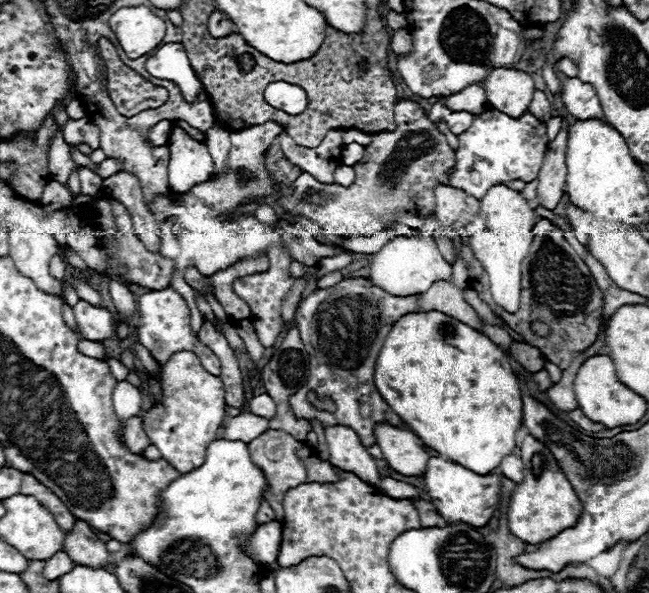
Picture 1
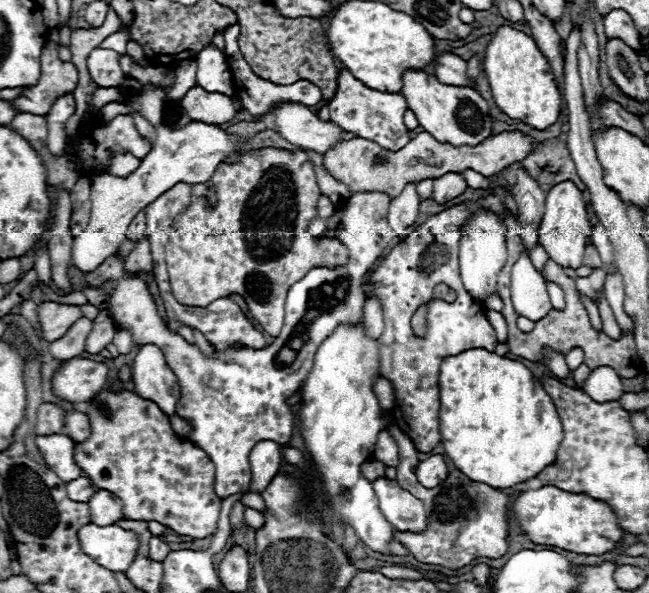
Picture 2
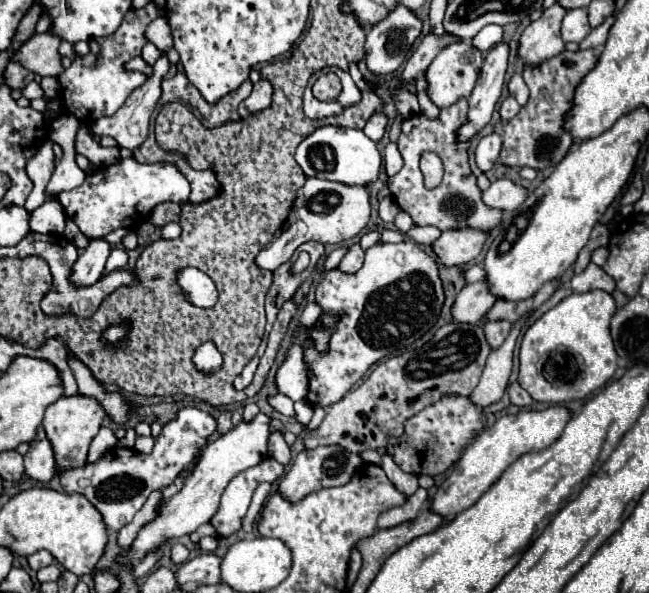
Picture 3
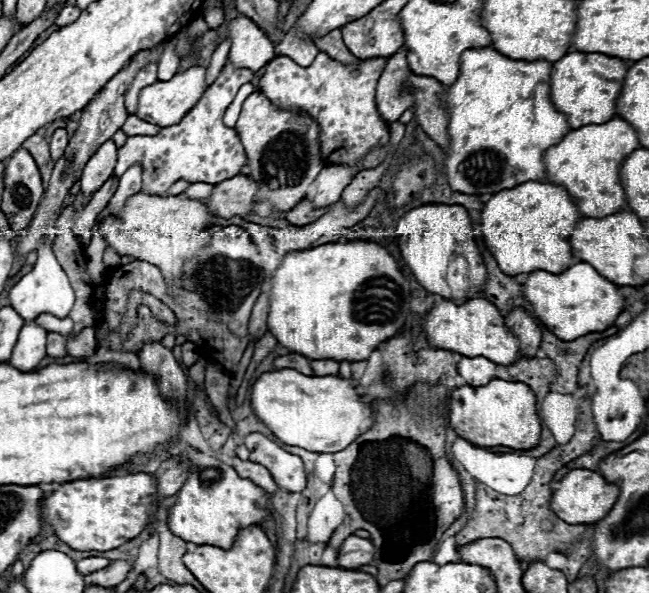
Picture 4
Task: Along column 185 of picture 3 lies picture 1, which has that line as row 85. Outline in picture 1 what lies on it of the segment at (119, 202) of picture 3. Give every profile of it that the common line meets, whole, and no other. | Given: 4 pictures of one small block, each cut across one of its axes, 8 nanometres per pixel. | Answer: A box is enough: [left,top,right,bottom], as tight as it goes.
[145,42,204,104]

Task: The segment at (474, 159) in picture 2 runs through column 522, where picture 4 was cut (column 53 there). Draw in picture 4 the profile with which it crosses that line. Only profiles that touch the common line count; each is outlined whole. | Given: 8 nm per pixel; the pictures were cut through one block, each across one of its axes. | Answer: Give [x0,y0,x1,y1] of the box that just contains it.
[50,128,68,160]

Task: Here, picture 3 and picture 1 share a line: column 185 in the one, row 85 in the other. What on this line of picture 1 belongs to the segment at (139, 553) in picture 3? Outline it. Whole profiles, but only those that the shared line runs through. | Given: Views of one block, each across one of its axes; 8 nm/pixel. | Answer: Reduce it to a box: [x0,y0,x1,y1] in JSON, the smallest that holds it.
[482,68,536,118]

